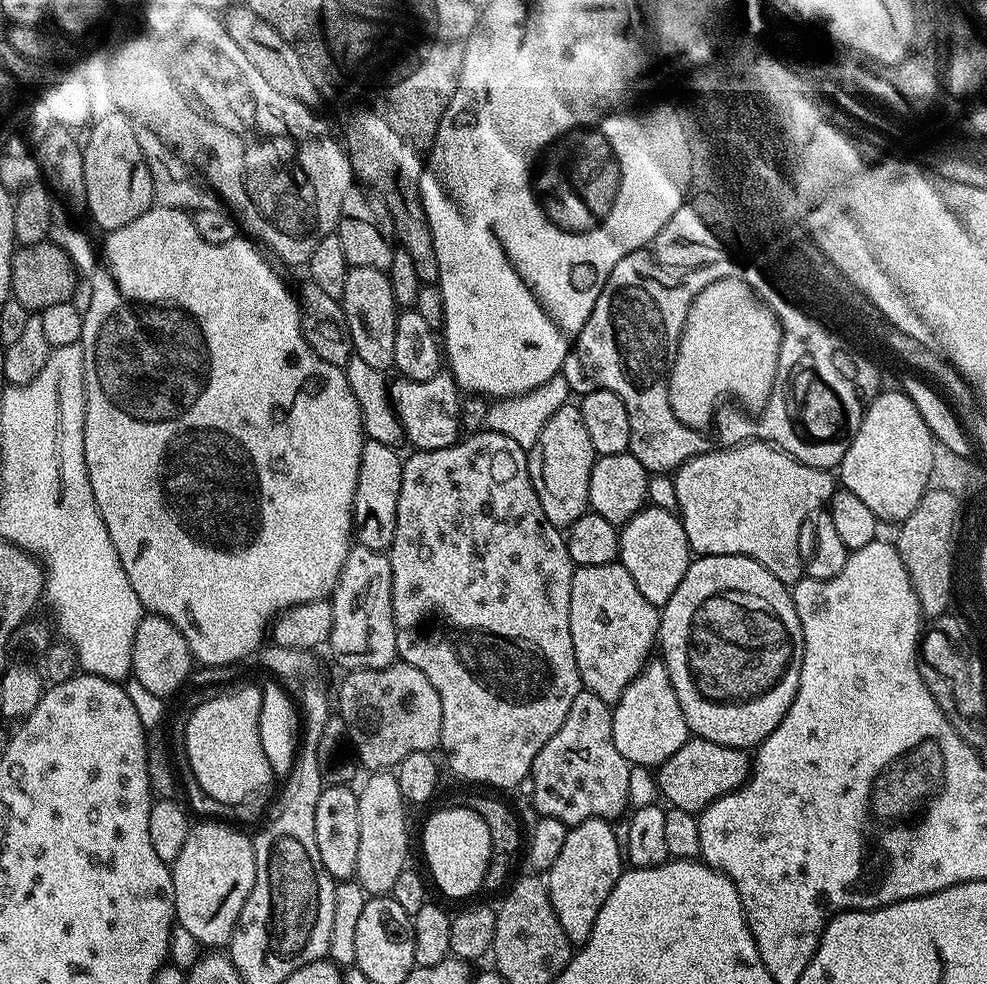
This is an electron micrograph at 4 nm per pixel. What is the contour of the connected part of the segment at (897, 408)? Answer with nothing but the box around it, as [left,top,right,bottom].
[838,390,936,522]

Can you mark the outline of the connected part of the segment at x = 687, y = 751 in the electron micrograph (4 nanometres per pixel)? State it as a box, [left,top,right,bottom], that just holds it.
[654,736,752,814]

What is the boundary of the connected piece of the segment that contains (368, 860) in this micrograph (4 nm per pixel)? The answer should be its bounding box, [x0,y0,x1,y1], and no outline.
[354,770,409,896]

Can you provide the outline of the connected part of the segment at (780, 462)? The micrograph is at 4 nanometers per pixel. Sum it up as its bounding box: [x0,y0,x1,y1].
[674,442,838,586]

